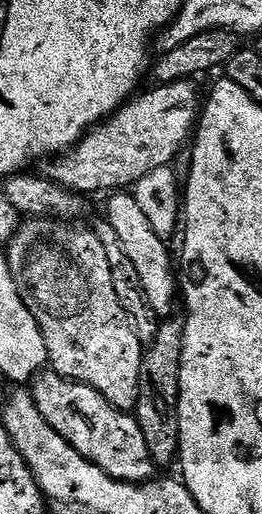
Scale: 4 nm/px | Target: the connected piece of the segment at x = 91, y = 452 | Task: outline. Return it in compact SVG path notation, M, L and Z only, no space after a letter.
M43 372L34 379L33 397L37 412L45 416L49 428L57 432L85 460L97 464L110 478L119 482L149 482L156 477L157 467L145 444L145 432L141 432L134 413L119 410L101 392L83 382L63 378L54 372Z

